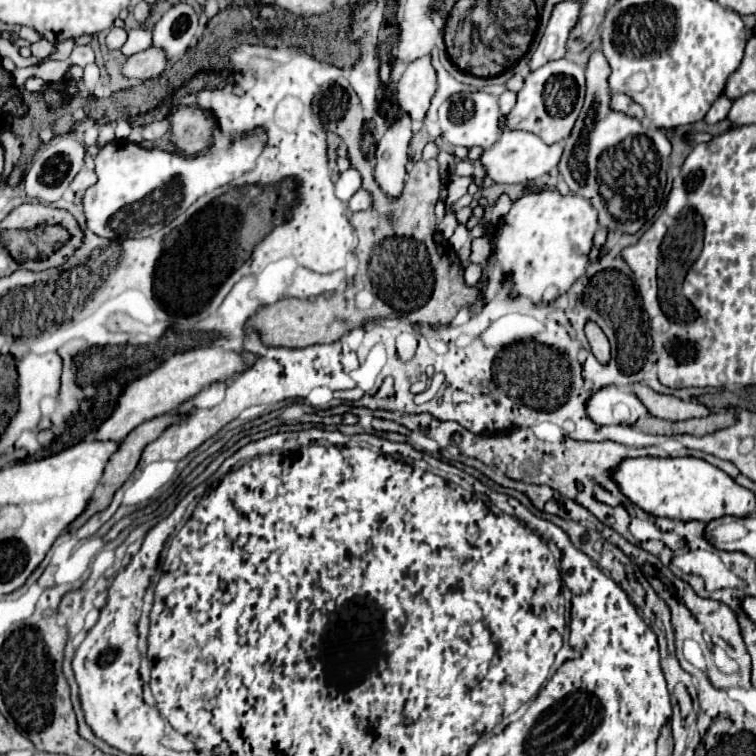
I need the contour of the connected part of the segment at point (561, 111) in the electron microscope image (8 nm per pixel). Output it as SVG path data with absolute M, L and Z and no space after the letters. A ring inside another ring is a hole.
M565 58L547 62L525 78L523 90L517 94L515 108L507 114L505 126L509 130L525 130L537 134L545 144L555 144L571 134L571 128L581 112L585 96L583 68Z

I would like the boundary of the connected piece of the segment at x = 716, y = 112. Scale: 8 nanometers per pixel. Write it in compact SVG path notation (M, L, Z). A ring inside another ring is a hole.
M719 96L717 100L719 100L719 102L713 102L713 104L711 104L711 108L709 108L709 112L707 112L707 114L705 114L705 118L703 118L707 124L717 124L717 122L725 120L725 118L727 118L727 114L729 114L731 100L729 100L729 98L725 98L725 96Z

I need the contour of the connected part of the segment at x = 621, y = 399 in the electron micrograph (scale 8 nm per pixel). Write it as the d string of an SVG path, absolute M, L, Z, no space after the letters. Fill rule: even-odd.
M605 386L589 398L587 414L597 424L635 424L649 410L635 394Z

